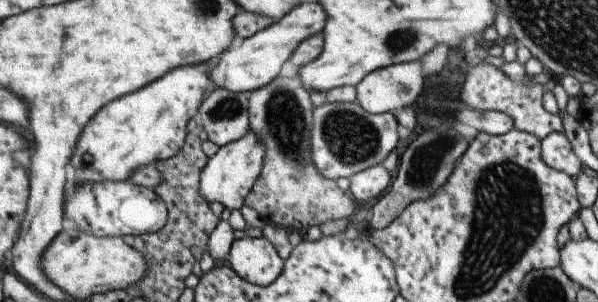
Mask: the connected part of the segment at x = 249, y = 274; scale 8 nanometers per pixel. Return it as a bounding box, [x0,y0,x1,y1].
[225,236,282,286]

